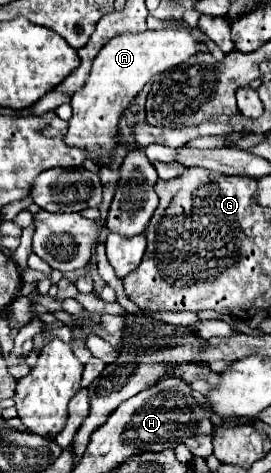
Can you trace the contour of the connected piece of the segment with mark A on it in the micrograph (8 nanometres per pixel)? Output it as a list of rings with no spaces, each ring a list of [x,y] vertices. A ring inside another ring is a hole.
[[[163,28],[155,32],[145,30],[141,34],[125,34],[113,38],[95,56],[87,82],[71,98],[73,116],[69,120],[65,144],[87,150],[97,166],[107,166],[115,146],[119,144],[119,118],[127,106],[143,90],[149,78],[163,70],[171,70],[181,62],[187,62],[197,52],[197,48],[199,44],[187,28]]]

